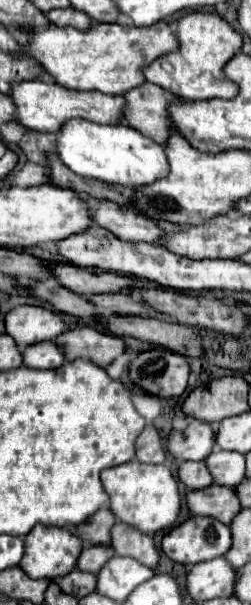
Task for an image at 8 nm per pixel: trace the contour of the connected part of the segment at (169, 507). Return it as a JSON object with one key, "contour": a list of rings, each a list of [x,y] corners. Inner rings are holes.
{"contour":[[[130,461],[120,467],[110,467],[100,473],[106,493],[110,495],[110,509],[118,521],[134,525],[148,535],[154,535],[176,525],[180,513],[180,491],[168,465]]]}

